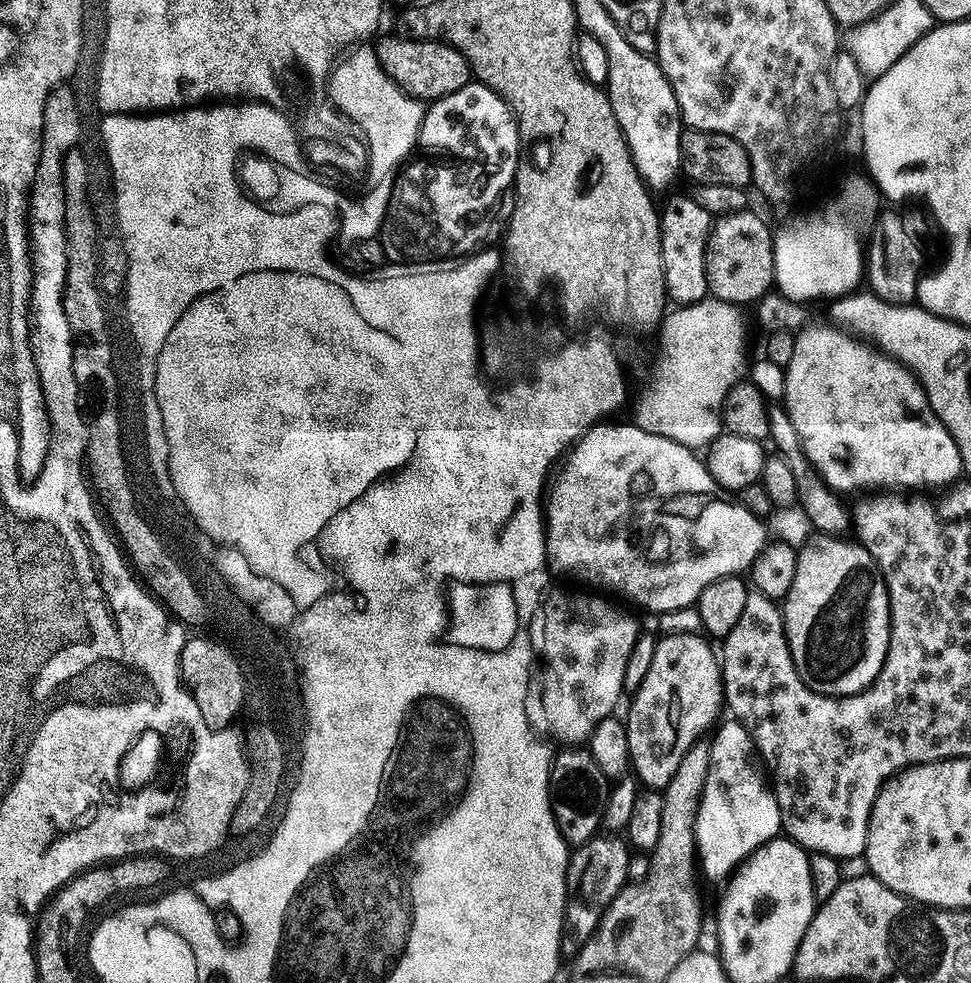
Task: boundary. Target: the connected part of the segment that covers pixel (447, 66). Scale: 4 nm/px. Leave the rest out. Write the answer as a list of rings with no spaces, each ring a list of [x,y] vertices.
[[[403,39],[382,41],[374,48],[374,55],[386,75],[408,95],[421,102],[435,102],[448,96],[459,96],[462,89],[473,83],[470,62],[458,49],[435,40]]]

